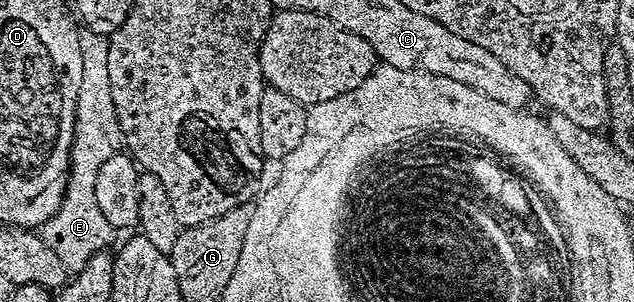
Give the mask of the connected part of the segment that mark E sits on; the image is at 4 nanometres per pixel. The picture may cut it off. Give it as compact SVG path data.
M84 28L80 32L79 42L83 56L83 74L81 75L81 91L76 107L75 144L71 147L69 158L71 180L62 205L45 226L46 232L51 232L49 243L63 256L64 262L71 267L82 266L91 260L94 253L108 248L107 240L111 237L113 226L97 204L95 180L105 159L113 156L121 145L119 119L115 110L113 87L109 81L108 38L94 33L91 29Z

